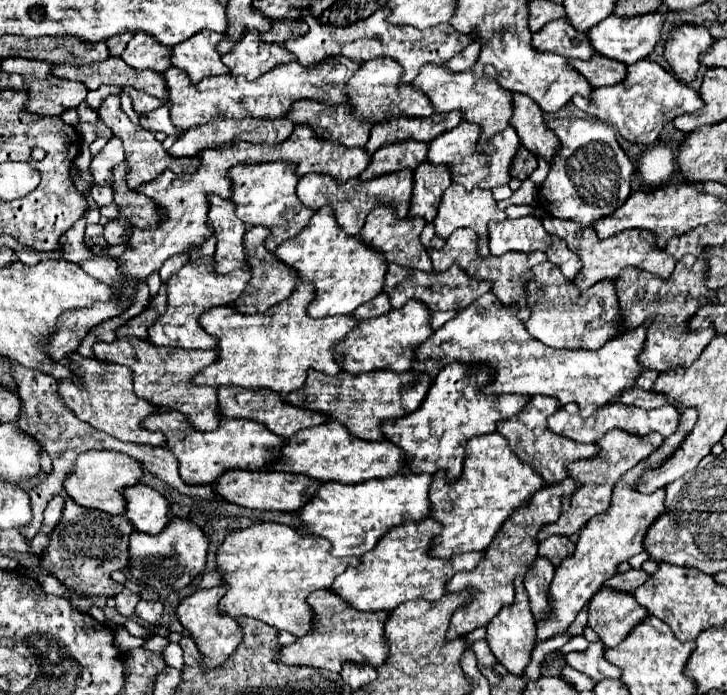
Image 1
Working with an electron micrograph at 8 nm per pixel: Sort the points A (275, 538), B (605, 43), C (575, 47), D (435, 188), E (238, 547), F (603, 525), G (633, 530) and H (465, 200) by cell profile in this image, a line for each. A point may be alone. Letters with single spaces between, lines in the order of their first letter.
A E
B
C
D
F G
H

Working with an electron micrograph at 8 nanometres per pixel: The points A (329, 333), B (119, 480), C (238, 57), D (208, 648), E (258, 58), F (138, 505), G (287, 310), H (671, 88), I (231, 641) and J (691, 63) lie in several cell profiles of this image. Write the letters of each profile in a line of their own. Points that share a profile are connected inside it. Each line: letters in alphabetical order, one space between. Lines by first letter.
A G
B
C E
D I
F
H
J

